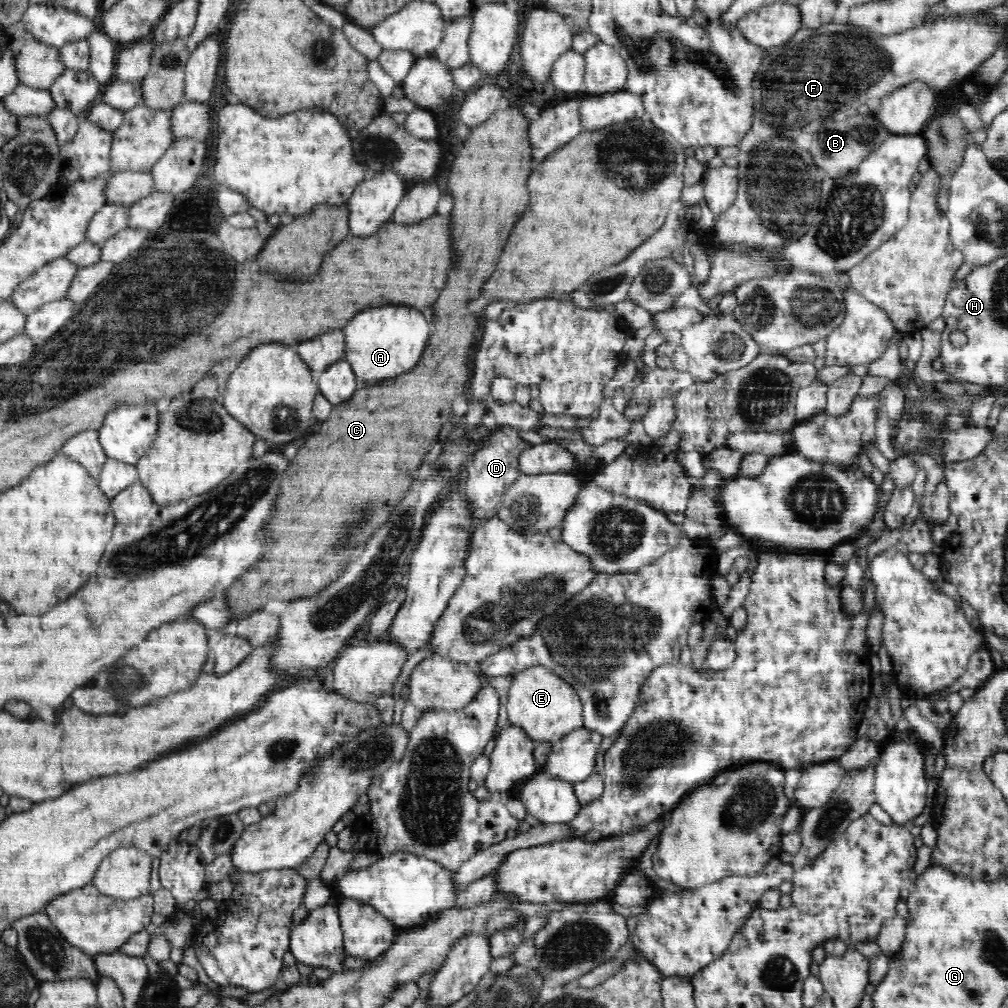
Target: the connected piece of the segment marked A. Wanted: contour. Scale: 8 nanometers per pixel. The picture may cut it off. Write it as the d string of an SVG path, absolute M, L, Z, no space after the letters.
M382 306L364 310L350 319L343 331L346 361L351 364L359 384L364 387L409 372L420 360L430 334L424 314L406 306Z

